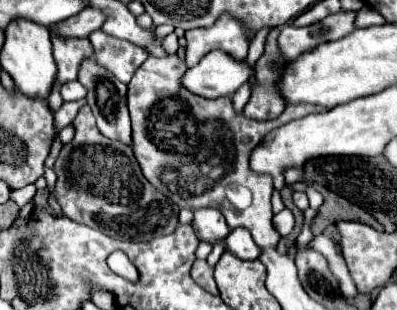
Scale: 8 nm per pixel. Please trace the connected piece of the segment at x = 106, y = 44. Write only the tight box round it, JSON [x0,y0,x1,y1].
[89,29,149,84]

